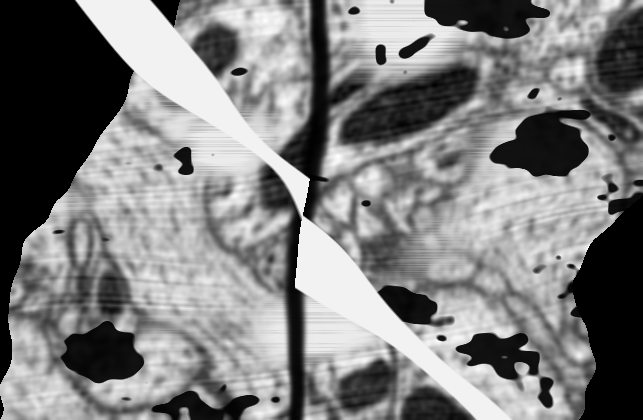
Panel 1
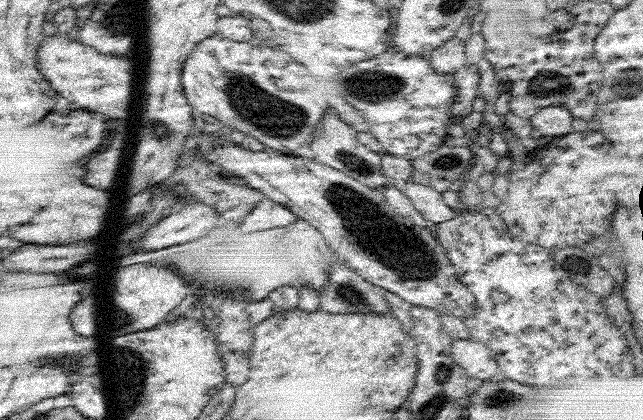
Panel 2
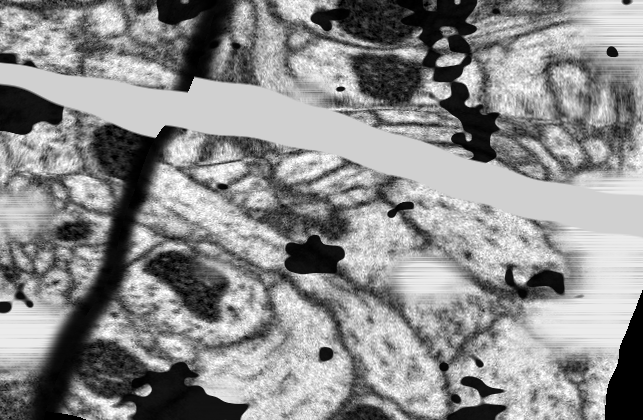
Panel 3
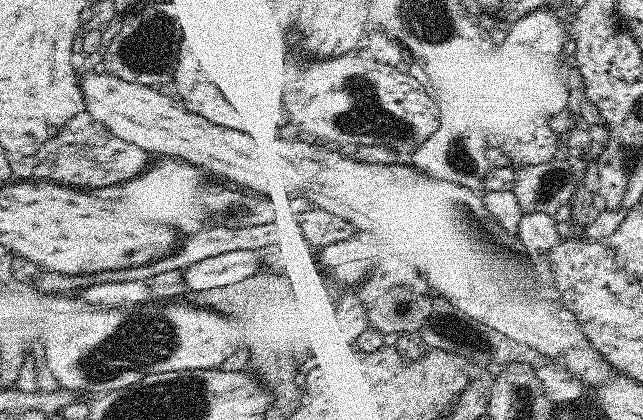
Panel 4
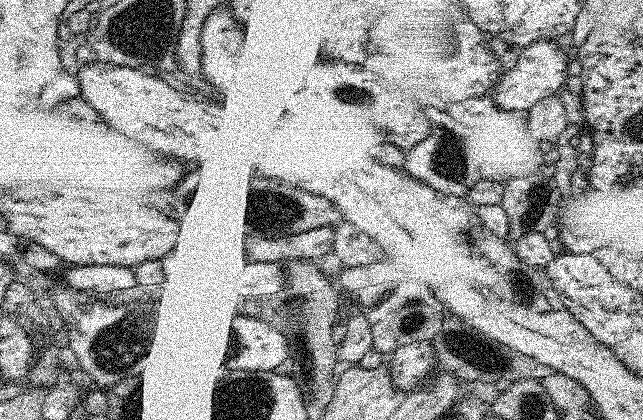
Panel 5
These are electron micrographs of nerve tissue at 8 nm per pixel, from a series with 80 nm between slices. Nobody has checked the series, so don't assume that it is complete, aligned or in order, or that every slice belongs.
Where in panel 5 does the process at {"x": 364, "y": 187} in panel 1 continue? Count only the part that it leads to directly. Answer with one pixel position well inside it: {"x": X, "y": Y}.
{"x": 406, "y": 317}

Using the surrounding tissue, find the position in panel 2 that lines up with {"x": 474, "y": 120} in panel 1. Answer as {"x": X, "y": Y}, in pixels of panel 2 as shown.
{"x": 383, "y": 289}

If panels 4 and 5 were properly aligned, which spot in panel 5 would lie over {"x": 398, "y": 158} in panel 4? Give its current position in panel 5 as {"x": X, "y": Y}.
{"x": 399, "y": 165}

